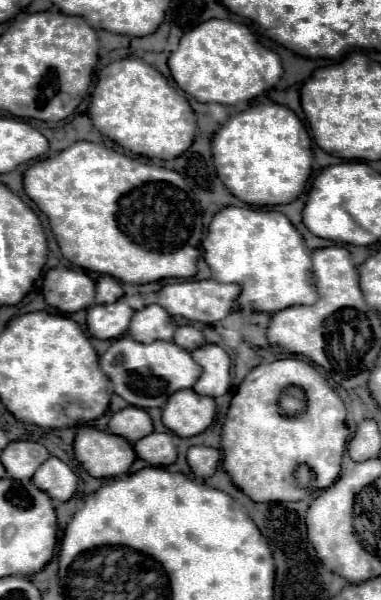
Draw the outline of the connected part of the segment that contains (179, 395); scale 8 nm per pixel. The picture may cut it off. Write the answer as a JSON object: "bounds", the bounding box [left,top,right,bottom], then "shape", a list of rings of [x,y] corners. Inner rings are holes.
{"bounds":[163,389,215,437],"shape":[[[193,389],[177,391],[163,407],[163,425],[179,437],[193,437],[205,431],[215,417],[215,401],[197,395]]]}

